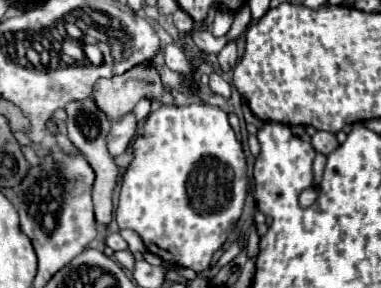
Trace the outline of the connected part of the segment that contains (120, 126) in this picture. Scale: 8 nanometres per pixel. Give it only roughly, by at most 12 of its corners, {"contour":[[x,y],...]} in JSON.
{"contour":[[133,115],[111,125],[107,147],[119,157],[137,131]]}

